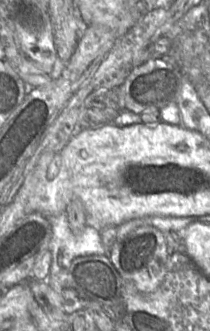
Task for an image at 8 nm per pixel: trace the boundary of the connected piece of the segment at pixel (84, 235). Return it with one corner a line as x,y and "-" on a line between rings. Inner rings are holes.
65,212
48,217
52,226
49,244
52,255
51,274
67,268
77,257
107,253
99,230
87,225
79,235
75,235
70,229

